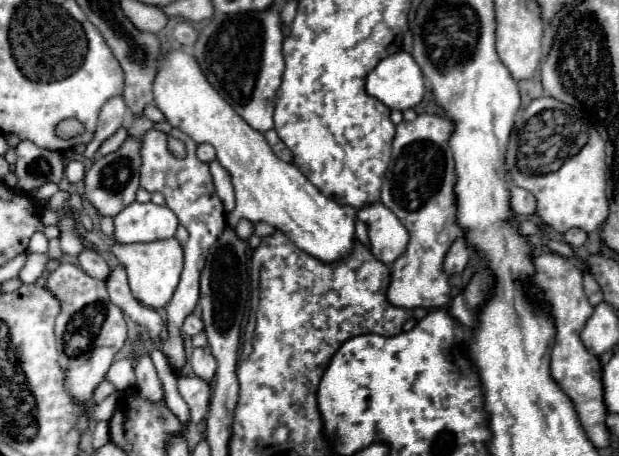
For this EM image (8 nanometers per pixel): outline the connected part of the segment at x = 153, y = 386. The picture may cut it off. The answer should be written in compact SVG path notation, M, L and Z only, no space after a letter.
M142 355L138 359L138 365L136 365L136 391L142 395L142 399L150 401L150 403L160 403L164 401L164 387L162 387L162 381L152 365L152 359L148 355Z

